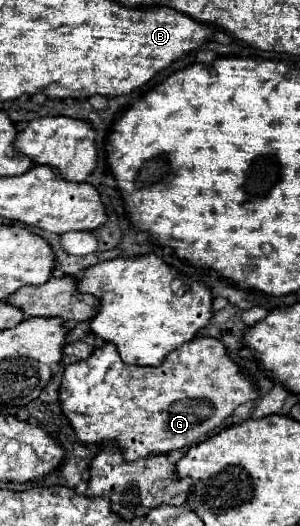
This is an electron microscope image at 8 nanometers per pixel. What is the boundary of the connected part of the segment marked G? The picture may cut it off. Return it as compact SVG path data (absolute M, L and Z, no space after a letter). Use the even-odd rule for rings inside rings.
M197 336L187 346L171 352L165 362L157 368L151 366L129 366L121 360L117 346L105 342L95 352L81 362L69 364L63 372L63 384L59 390L61 410L69 418L77 436L83 442L103 442L111 440L125 450L127 460L147 458L151 454L169 454L179 448L189 448L203 440L209 432L219 428L233 410L249 400L257 400L257 386L241 372L239 364L229 358L225 344L217 338Z

